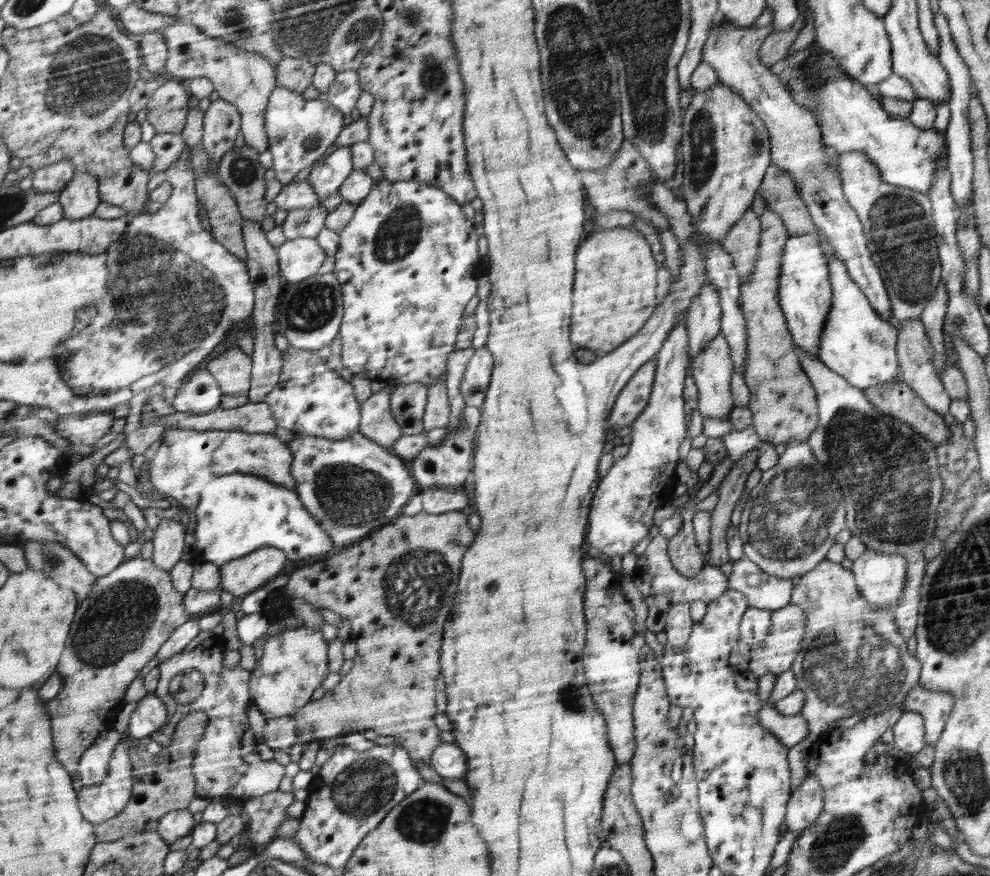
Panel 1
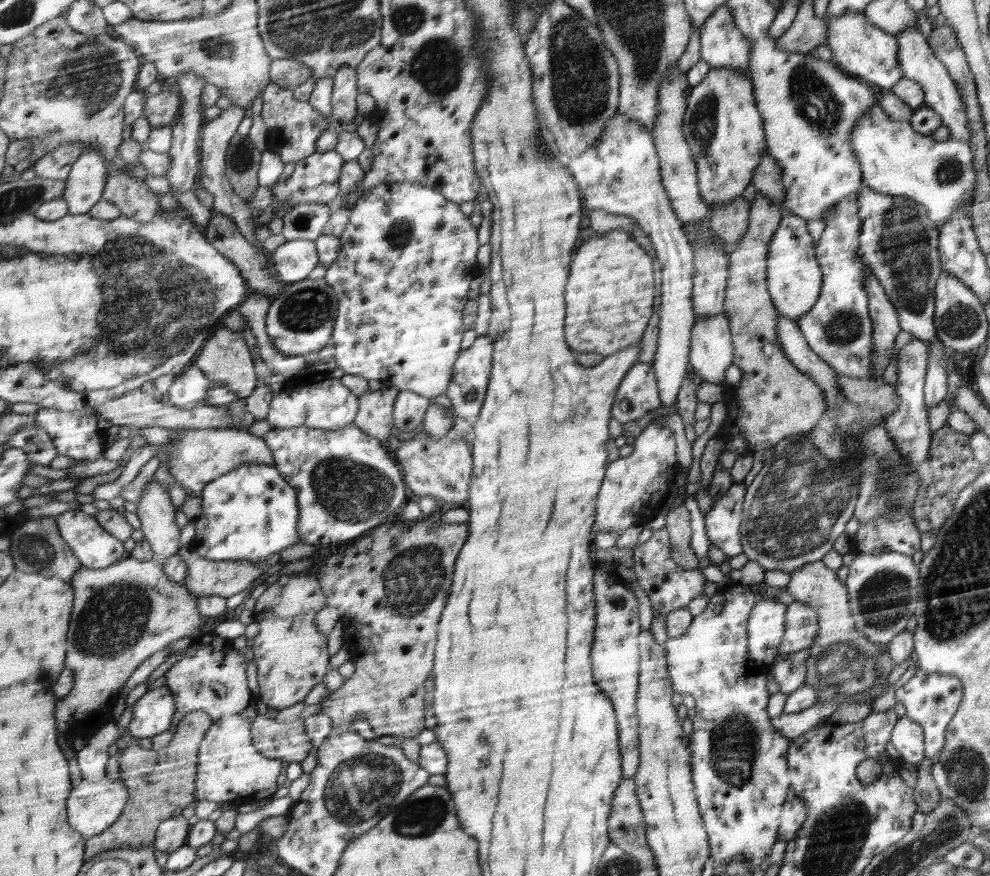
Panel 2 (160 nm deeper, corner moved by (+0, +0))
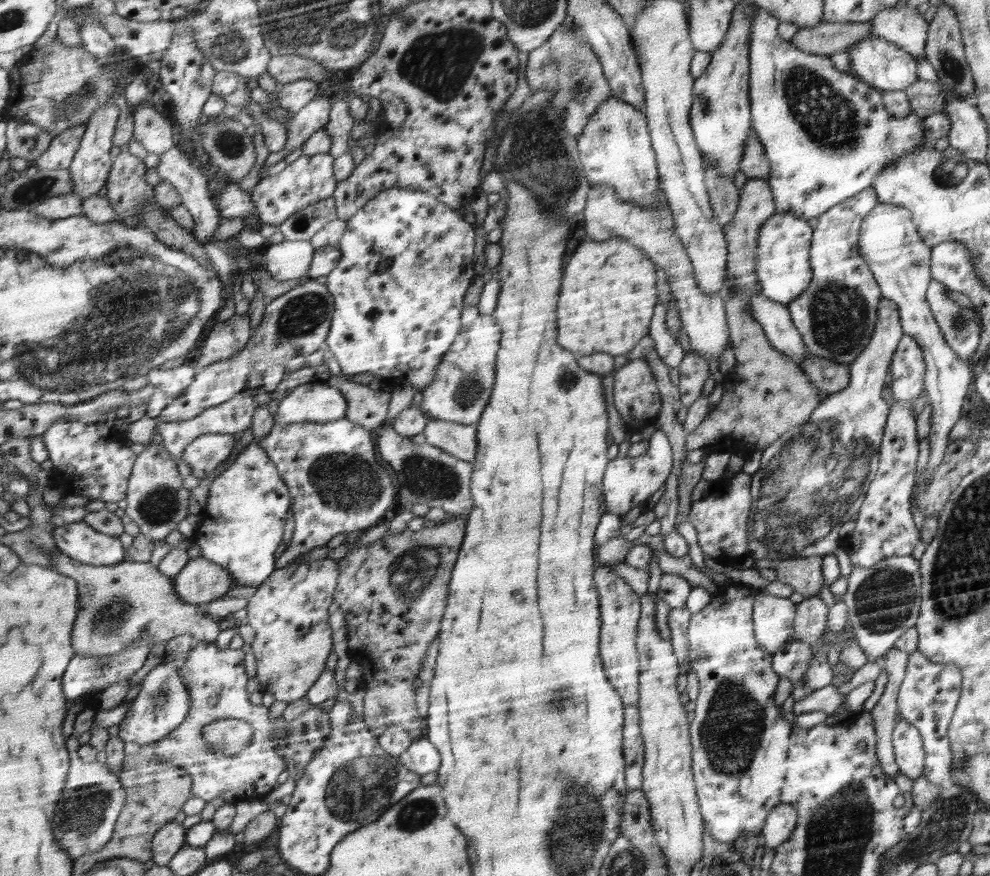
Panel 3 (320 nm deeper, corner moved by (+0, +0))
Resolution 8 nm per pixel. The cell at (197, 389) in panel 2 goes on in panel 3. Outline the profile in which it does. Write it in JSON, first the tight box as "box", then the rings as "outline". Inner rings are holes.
{"box":[147,360,200,404],"outline":[[[189,360],[175,369],[164,370],[160,367],[152,369],[147,374],[147,378],[155,388],[167,394],[169,402],[174,404],[180,396],[188,392],[198,373],[200,373],[199,369]]]}

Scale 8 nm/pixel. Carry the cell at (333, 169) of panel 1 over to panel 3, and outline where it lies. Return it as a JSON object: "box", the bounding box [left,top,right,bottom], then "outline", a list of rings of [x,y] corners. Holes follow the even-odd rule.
{"box":[250,152,337,226],"outline":[[[329,152],[314,156],[301,155],[287,164],[282,172],[260,179],[258,184],[250,189],[250,199],[254,203],[261,223],[278,226],[288,220],[296,211],[324,199],[332,199],[337,187],[337,177],[335,172],[332,172],[332,162],[335,162],[335,158],[332,158]]]}

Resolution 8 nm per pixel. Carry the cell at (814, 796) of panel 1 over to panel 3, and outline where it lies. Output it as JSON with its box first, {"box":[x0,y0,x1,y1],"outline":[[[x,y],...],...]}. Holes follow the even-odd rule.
{"box":[761,803,798,848],"outline":[[[780,803],[772,808],[764,819],[761,835],[764,848],[776,848],[791,838],[792,831],[798,827],[798,810],[792,804]]]}

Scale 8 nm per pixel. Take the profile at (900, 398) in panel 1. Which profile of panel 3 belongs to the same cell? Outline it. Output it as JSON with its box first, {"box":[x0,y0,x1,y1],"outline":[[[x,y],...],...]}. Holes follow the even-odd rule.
{"box":[799,353,850,395],"outline":[[[809,353],[799,363],[799,367],[810,377],[813,385],[827,395],[840,392],[849,385],[850,367]]]}

